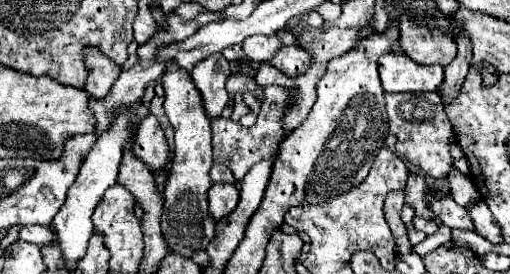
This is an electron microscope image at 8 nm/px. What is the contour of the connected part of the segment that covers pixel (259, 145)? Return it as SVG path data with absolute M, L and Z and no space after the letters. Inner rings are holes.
M241 74L229 76L227 90L231 94L235 94L235 92L253 92L259 98L265 98L263 104L261 104L261 112L257 116L257 122L251 128L245 128L245 126L233 122L231 118L227 118L227 120L217 118L215 122L211 122L211 130L213 130L213 162L215 164L225 164L233 172L237 182L241 182L243 176L247 174L247 170L255 162L275 154L275 150L279 146L279 140L281 140L281 128L283 128L281 126L281 114L283 114L289 98L291 98L291 92L287 92L287 90L283 90L279 86L259 86L253 78L241 76Z

